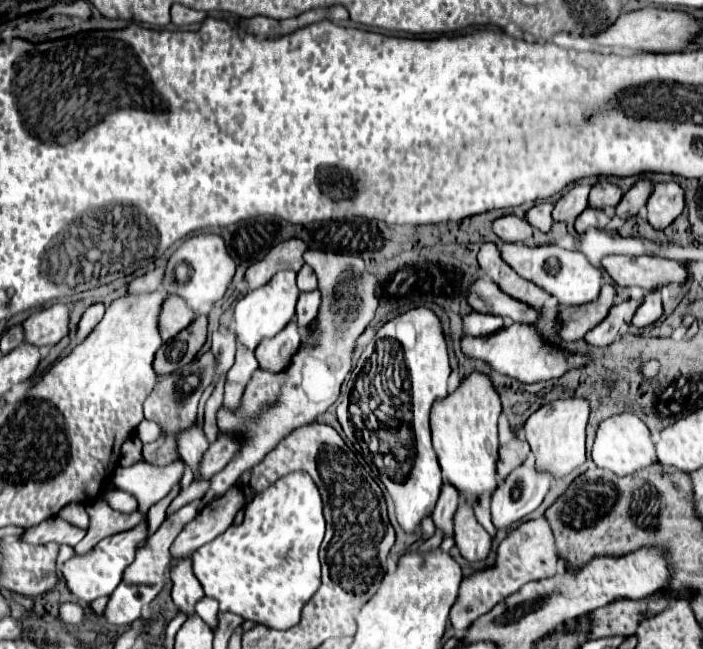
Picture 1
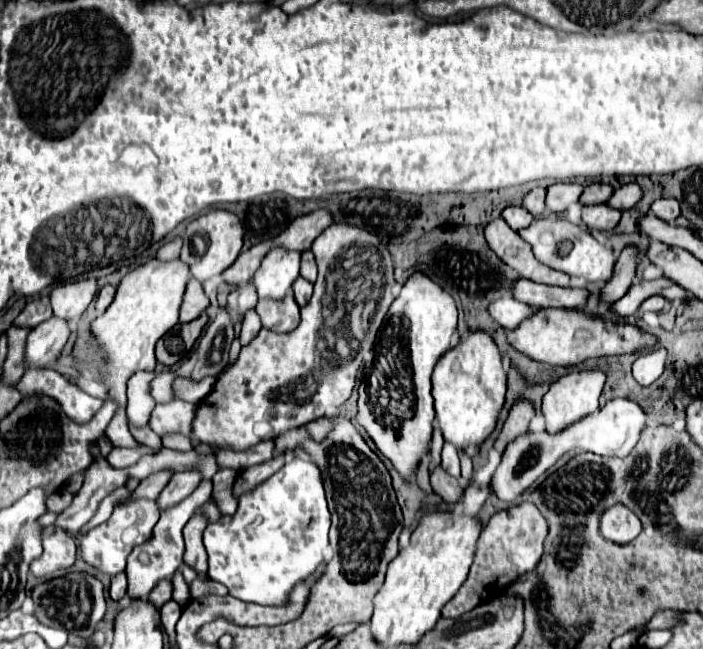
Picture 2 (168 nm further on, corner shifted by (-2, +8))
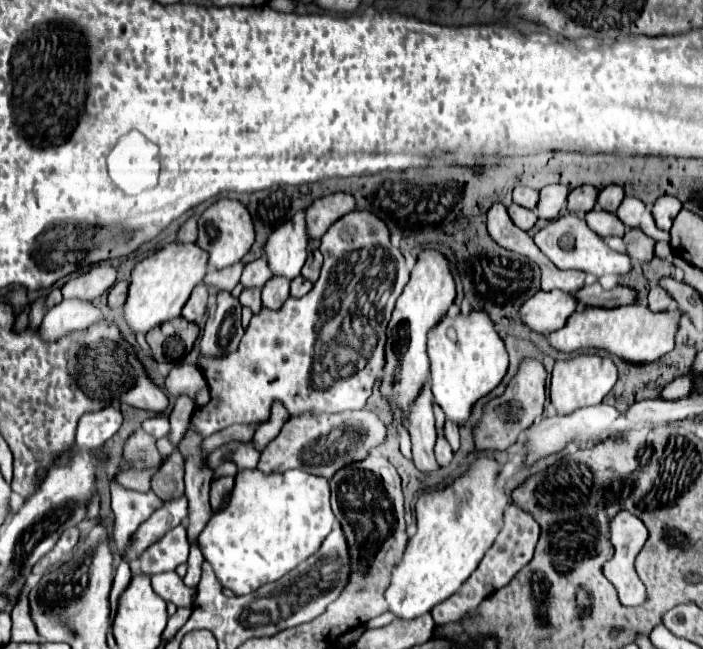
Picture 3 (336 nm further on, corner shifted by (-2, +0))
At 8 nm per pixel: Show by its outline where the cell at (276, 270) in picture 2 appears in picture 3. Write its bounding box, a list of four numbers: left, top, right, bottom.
[266,210,306,280]

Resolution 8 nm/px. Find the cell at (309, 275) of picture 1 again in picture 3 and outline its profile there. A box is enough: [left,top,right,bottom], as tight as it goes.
[302,250,322,282]

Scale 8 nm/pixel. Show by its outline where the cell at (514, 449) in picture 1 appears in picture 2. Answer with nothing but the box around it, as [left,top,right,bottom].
[494,398,534,454]

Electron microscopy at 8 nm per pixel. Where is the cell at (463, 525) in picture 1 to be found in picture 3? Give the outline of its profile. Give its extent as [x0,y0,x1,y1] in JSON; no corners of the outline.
[408,382,438,472]

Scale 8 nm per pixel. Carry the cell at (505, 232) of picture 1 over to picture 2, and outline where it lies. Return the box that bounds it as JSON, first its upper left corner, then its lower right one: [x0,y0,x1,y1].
[502,206,532,230]

